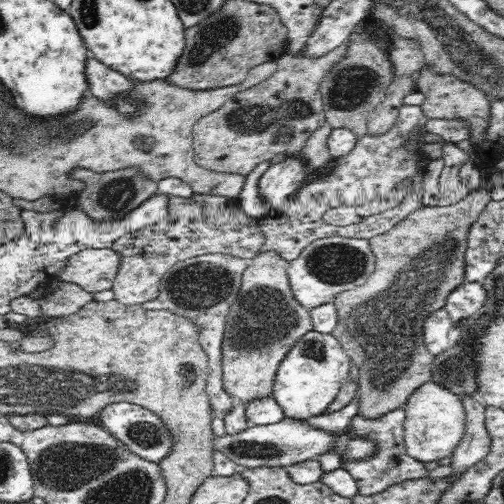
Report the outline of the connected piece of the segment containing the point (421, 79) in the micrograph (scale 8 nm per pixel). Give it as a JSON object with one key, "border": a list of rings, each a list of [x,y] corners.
{"border":[[[428,65],[422,66],[416,73],[416,83],[416,89],[425,96],[421,107],[428,119],[464,119],[468,121],[470,144],[475,145],[483,139],[486,127],[488,126],[488,110],[491,109],[491,102],[488,101],[484,91],[480,91],[472,83],[458,79],[456,75],[434,73]]]}

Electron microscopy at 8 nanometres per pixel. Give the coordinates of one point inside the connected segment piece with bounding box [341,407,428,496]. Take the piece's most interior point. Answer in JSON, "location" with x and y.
{"location":[390,464]}

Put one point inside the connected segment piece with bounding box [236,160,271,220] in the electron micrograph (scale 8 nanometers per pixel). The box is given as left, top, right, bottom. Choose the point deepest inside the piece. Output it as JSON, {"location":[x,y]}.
{"location":[249,200]}

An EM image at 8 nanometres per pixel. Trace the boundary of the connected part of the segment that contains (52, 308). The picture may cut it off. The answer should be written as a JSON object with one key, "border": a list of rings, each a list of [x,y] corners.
{"border":[[[60,281],[60,286],[39,299],[40,311],[46,317],[65,317],[74,314],[93,300],[93,293],[76,283]]]}

